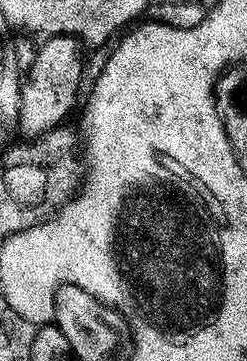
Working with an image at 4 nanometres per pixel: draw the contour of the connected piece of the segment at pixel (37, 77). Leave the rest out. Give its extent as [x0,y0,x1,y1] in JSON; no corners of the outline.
[17,36,84,136]

